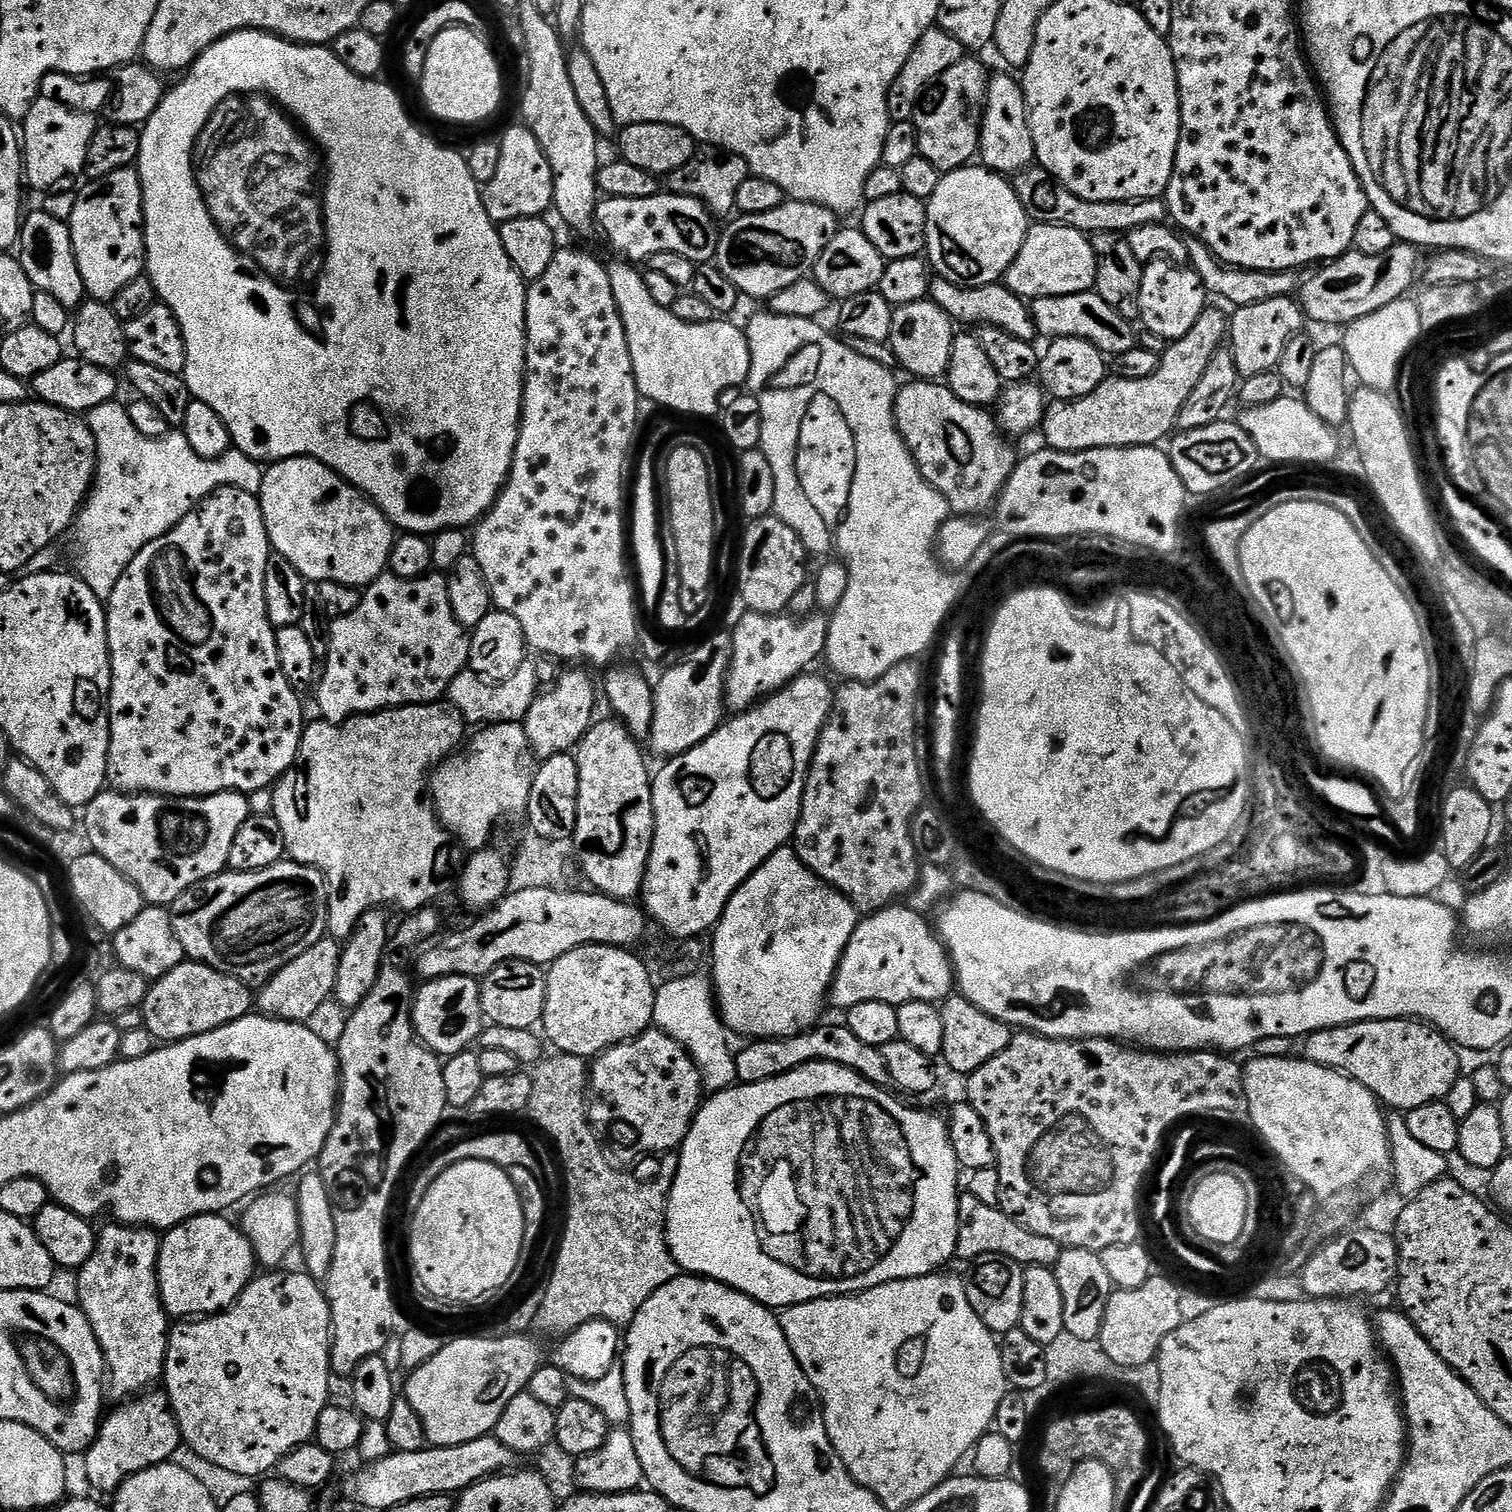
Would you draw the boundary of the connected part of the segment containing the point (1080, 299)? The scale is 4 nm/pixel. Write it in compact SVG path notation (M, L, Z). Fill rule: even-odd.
M1095 290L1066 294L1065 296L1037 296L1030 304L1037 333L1052 340L1058 338L1086 338L1094 342L1098 350L1112 358L1126 354L1126 350L1137 347L1138 328L1133 321L1122 318L1118 310L1113 310Z

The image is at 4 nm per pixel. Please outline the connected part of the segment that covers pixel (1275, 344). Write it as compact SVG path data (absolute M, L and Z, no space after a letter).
M1292 296L1270 298L1270 302L1258 302L1254 306L1235 309L1230 316L1230 351L1241 377L1276 368L1282 358L1282 350L1286 350L1286 344L1292 336L1305 331L1304 324L1304 309Z

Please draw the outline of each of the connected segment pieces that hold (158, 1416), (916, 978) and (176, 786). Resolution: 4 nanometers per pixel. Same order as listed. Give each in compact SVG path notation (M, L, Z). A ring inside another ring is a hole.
M145 1391L103 1417L96 1439L82 1456L84 1476L94 1491L114 1494L126 1478L147 1468L169 1463L175 1457L172 1455L182 1448L180 1427L172 1413L167 1391L156 1391Z
M889 906L880 912L865 915L857 923L854 934L840 959L836 976L832 980L831 1003L841 1010L858 1006L858 1002L886 1002L902 1005L906 1002L943 1002L953 995L956 974L952 970L952 960L941 942L937 929L927 924L921 913L907 906Z
M229 486L209 494L193 512L182 518L182 522L178 522L162 538L147 544L130 562L122 578L118 578L118 586L114 586L106 601L108 649L112 667L112 685L108 695L110 746L107 783L115 791L173 798L213 796L219 792L247 794L272 788L280 777L296 765L306 719L304 708L300 705L301 693L292 688L290 682L286 682L286 674L282 674L282 662L278 662L276 629L266 614L266 562L270 562L273 554L259 499L246 494L246 490Z

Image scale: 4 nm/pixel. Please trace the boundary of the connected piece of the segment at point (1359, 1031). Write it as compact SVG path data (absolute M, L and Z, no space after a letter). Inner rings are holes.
M1415 1018L1363 1020L1357 1024L1323 1028L1310 1033L1303 1044L1303 1059L1357 1080L1374 1093L1381 1105L1392 1107L1400 1114L1418 1106L1447 1101L1450 1086L1462 1076L1457 1045L1432 1025Z

